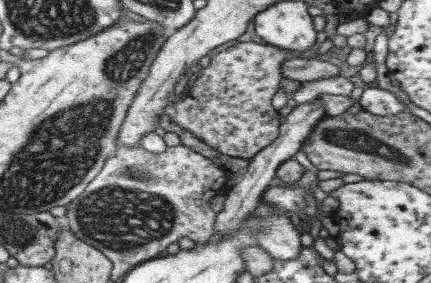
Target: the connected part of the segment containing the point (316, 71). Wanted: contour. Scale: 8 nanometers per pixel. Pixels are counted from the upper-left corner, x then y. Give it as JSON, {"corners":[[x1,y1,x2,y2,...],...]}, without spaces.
{"corners":[[291,57,281,65,281,74,283,74,284,78,291,78,291,80,297,80,302,83,320,78,339,76,340,69,335,64,321,61,315,57,309,59]]}

